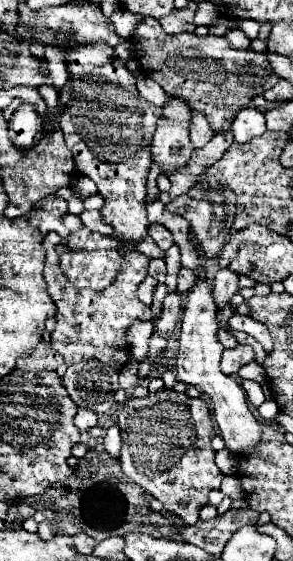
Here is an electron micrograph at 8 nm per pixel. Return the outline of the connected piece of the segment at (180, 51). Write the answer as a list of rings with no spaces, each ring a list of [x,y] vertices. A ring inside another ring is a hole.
[[[145,17],[145,21],[137,25],[137,31],[133,33],[133,45],[137,51],[143,51],[142,59],[136,60],[145,76],[153,77],[167,93],[179,99],[187,97],[189,81],[213,81],[213,85],[225,85],[229,77],[237,77],[241,85],[249,85],[249,89],[261,89],[261,95],[277,83],[277,75],[267,61],[267,53],[253,53],[253,49],[233,49],[225,37],[197,37],[193,33],[167,35],[153,17]],[[165,37],[175,37],[175,41],[167,41]]]

